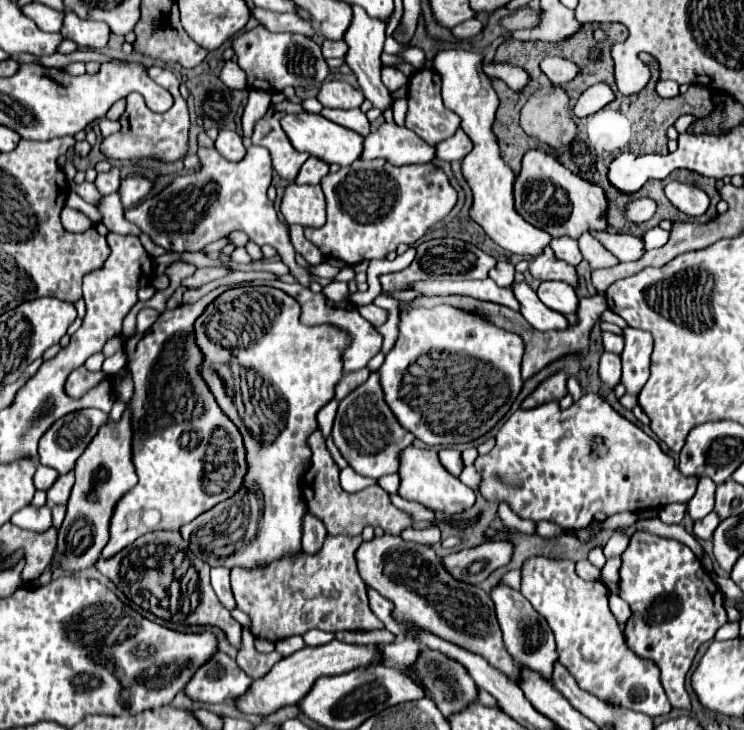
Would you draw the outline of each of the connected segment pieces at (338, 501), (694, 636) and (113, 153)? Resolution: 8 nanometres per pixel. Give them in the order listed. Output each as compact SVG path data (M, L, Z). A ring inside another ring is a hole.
M316 429L310 437L308 437L308 447L312 449L312 465L310 469L304 473L304 481L302 481L302 493L304 493L304 501L308 511L318 517L324 525L328 535L346 535L346 537L356 537L362 533L362 529L366 525L372 527L382 527L384 533L388 535L400 535L406 527L414 527L414 529L428 529L434 527L436 521L418 521L414 523L412 519L408 519L406 523L406 515L402 515L402 511L398 511L390 499L388 493L380 487L380 485L372 485L366 487L358 493L348 493L340 487L338 481L338 465L334 463L334 459L330 457L330 451L324 443L324 435L320 429ZM312 475L312 477L310 477Z
M634 533L622 553L620 597L630 605L632 617L626 623L624 637L628 647L640 657L652 659L662 673L662 687L672 708L690 709L684 689L686 673L698 647L710 641L726 619L724 599L716 585L702 571L700 559L676 539Z
M148 67L148 77L154 79L158 85L162 85L164 89L170 91L170 95L174 97L174 105L166 111L166 113L154 113L146 107L142 97L126 97L126 111L120 117L120 125L122 129L114 135L110 135L108 139L104 137L102 141L102 153L106 157L114 157L114 159L140 159L140 157L156 157L156 159L164 159L164 161L176 161L186 153L186 141L188 141L188 129L190 129L190 119L188 119L188 107L186 101L180 97L180 81L178 77L164 67Z

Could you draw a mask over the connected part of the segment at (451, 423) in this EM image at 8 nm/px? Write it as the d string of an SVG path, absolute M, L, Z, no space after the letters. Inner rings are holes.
M438 305L432 309L420 307L400 315L398 343L390 355L386 355L386 361L378 373L386 393L386 403L404 429L414 433L426 445L470 443L490 431L504 417L512 405L512 399L522 389L522 353L524 341L516 333L502 331L474 313L466 313L450 305Z

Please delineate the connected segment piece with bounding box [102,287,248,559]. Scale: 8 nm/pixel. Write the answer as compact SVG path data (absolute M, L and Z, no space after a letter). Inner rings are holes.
M218 287L192 305L166 309L148 331L133 335L125 342L127 366L134 381L134 395L128 403L134 431L132 463L140 479L138 485L130 489L114 509L110 541L102 549L102 559L114 557L118 551L150 531L180 531L184 523L190 523L204 511L218 505L222 495L232 497L242 487L244 475L248 471L243 439L238 428L216 403L202 377L204 353L194 339L196 319L220 293L222 289ZM214 427L227 431L232 449L224 449L224 465L230 467L222 469L222 491L210 493L202 487L202 459L206 443L210 443L210 435L216 431Z

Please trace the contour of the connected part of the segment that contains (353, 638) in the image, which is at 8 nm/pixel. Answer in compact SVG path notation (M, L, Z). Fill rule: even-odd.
M376 629L376 631L338 631L336 633L338 641L346 643L394 643L396 635L392 635L388 629Z

